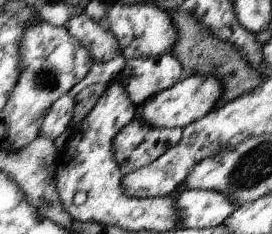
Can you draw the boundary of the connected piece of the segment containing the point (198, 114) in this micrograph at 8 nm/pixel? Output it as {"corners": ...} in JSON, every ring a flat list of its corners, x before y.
{"corners":[[213,75,182,78,174,86,145,100,141,107,137,107,140,111,136,118,149,127,157,129,173,129,176,127,184,129,191,122,204,118,213,108,217,107,223,89,224,87,220,84,220,80]]}

